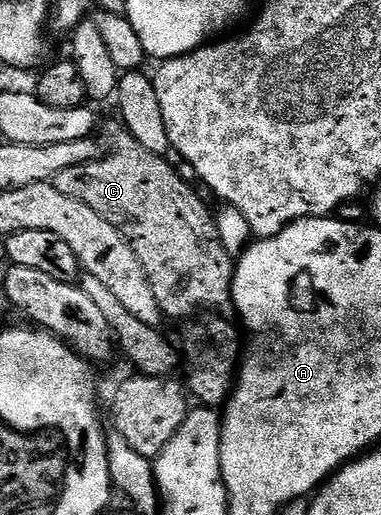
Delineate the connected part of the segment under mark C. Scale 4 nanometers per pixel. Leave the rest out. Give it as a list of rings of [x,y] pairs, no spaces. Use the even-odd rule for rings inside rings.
[[[119,129],[114,138],[114,147],[100,160],[80,164],[76,168],[64,168],[60,176],[52,180],[52,184],[64,196],[75,198],[78,202],[88,204],[92,212],[100,212],[112,228],[116,228],[126,238],[126,243],[136,252],[136,260],[144,268],[148,276],[148,284],[152,284],[152,293],[156,295],[156,304],[160,304],[163,315],[167,319],[182,318],[190,320],[199,313],[203,306],[206,312],[222,312],[225,306],[231,305],[232,284],[234,283],[235,259],[230,259],[226,246],[222,243],[222,234],[206,207],[206,202],[166,163],[161,154],[148,152],[126,129]]]

